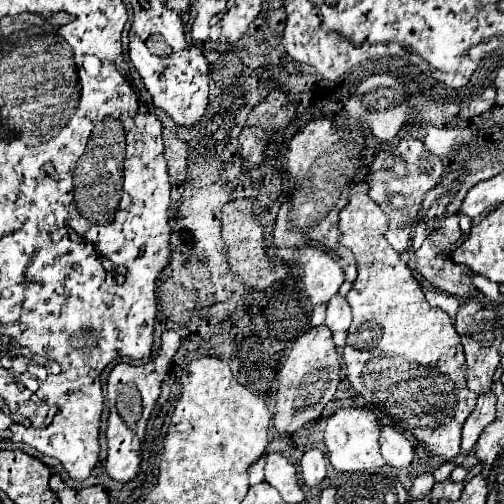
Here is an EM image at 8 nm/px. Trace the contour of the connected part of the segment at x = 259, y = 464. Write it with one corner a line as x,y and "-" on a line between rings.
265,454
251,464
251,468
249,468
249,482
251,484
257,484
259,480
265,480
265,476
263,476
263,464
265,464

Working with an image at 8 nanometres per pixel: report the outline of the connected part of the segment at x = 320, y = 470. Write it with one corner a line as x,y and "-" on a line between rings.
309,450
301,458
301,478
305,486
315,488
325,480
327,474
327,460
321,450

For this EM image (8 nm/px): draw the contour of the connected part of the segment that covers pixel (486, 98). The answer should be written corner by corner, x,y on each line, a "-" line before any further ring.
489,86
479,98
472,100
467,108
461,110
458,116
462,119
471,120
480,115
481,112
489,110
493,104
495,104
495,88

